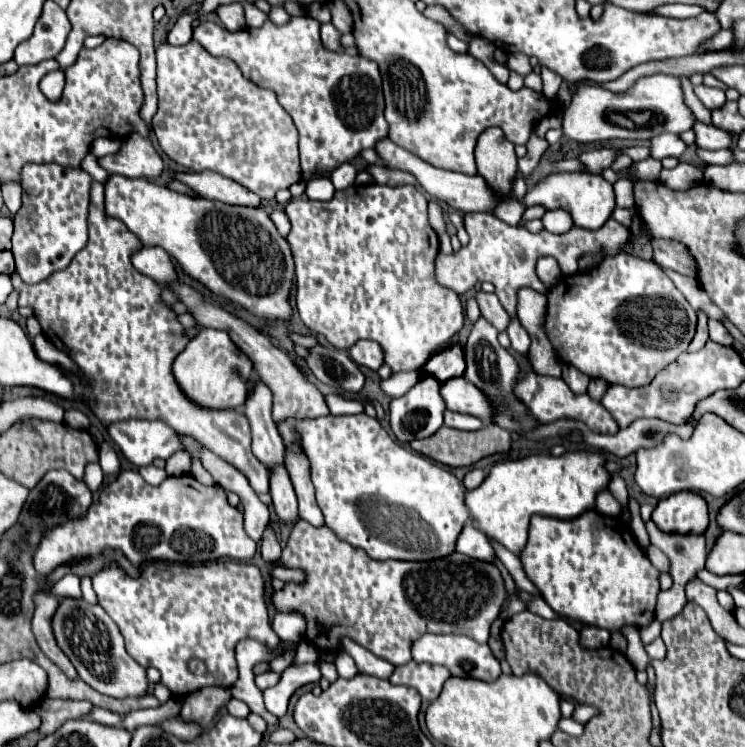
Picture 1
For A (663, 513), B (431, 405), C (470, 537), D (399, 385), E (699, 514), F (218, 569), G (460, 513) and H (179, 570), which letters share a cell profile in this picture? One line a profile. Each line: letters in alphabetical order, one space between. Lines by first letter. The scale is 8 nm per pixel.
A E
B
C
D
F H
G

